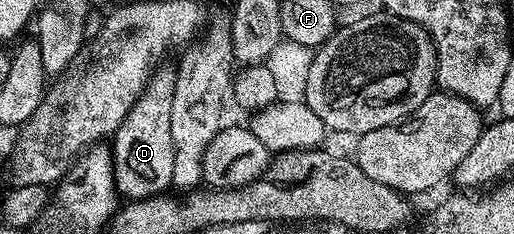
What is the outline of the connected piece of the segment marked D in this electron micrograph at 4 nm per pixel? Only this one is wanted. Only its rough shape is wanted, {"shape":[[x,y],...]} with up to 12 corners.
{"shape":[[174,74],[153,77],[112,135],[126,200],[172,186]]}

